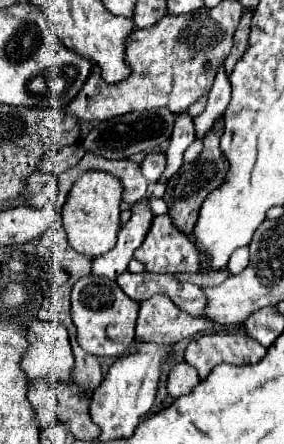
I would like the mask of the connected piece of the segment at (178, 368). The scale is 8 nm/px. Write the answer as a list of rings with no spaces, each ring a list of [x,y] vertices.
[[[187,362],[175,364],[169,372],[169,380],[167,380],[167,392],[173,398],[181,398],[183,394],[191,394],[191,390],[197,386],[199,376],[197,370],[193,366],[189,366]]]

